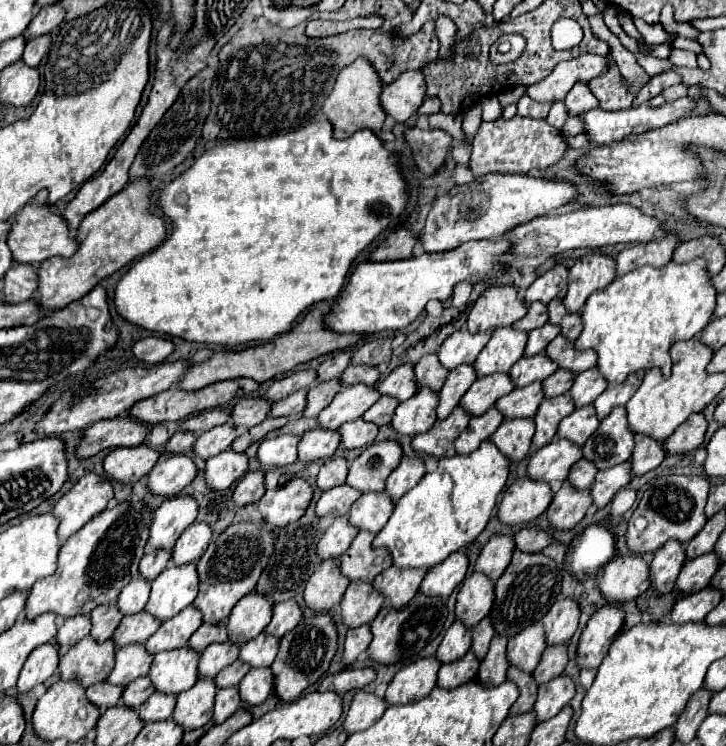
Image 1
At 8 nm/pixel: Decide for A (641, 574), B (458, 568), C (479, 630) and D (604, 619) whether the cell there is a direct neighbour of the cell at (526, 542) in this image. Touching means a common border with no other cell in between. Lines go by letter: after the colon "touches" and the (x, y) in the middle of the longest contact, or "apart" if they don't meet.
A: apart
B: apart
C: apart
D: apart

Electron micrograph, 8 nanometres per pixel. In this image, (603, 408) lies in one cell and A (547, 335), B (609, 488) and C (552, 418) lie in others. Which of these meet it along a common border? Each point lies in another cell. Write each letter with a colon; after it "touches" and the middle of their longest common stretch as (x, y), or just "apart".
A: apart
B: apart
C: apart

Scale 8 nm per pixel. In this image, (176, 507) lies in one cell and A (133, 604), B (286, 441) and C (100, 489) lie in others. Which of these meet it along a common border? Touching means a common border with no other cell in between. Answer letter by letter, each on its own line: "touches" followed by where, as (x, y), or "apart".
A: apart
B: apart
C: apart

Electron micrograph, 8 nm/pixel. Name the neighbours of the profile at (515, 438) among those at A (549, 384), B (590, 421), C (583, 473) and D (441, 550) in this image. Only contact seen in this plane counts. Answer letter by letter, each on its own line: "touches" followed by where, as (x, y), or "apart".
A: apart
B: apart
C: apart
D: touches (500, 452)

